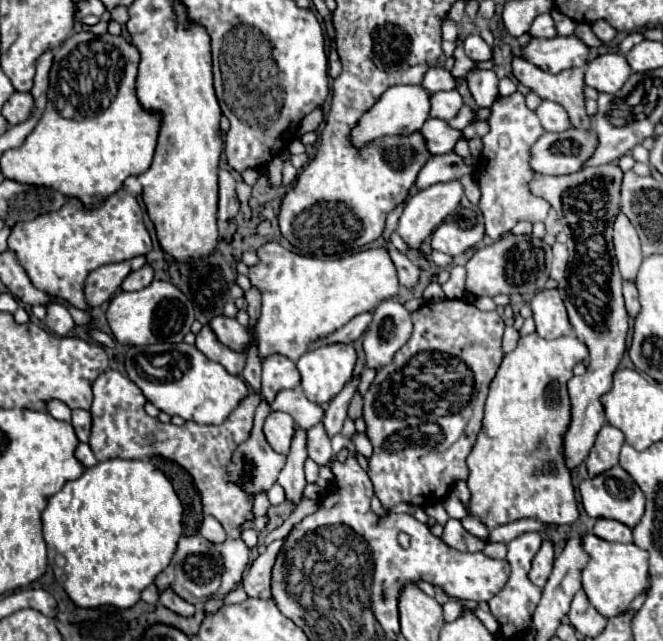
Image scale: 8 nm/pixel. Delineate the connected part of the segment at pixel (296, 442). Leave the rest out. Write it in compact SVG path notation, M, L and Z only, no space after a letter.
M295 427L295 435L293 435L293 443L291 443L291 451L287 455L287 465L283 467L283 471L279 473L279 483L285 489L287 499L299 503L303 499L303 487L307 485L305 481L305 473L303 473L303 465L307 459L307 439L305 439L305 429Z

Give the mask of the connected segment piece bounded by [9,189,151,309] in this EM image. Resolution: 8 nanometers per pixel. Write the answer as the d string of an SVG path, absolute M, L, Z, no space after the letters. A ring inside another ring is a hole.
M119 189L95 209L87 209L77 197L71 197L59 211L17 223L9 235L9 249L17 253L35 287L65 299L77 309L89 309L83 295L85 277L101 265L147 255L151 251L151 237L137 199Z

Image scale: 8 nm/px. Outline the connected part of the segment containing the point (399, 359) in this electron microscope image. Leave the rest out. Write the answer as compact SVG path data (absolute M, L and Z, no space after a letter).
M463 299L431 301L413 313L413 333L409 341L395 353L389 365L377 371L365 393L365 435L373 445L367 475L383 507L393 507L397 503L419 507L433 505L451 491L455 481L467 479L469 471L465 459L475 441L473 437L479 433L475 429L481 425L487 385L503 359L503 329L505 323L497 311L479 311L473 303Z

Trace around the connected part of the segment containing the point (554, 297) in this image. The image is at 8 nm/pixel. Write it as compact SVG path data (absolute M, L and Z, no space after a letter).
M545 289L535 293L529 299L529 305L537 323L537 333L543 339L557 339L573 333L573 327L565 311L565 303L557 289Z

